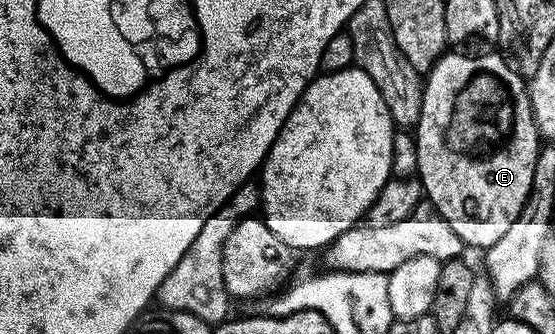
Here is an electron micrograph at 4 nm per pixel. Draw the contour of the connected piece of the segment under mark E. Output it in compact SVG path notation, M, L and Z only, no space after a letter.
M446 51L431 67L424 82L421 94L423 95L423 107L419 111L419 119L415 126L415 138L417 142L417 172L424 196L428 204L437 208L439 215L451 223L451 231L459 235L459 239L470 250L478 249L484 251L490 249L495 243L499 243L499 238L511 228L511 223L523 211L523 203L531 191L531 175L535 175L535 159L539 148L539 134L537 124L531 111L529 102L529 90L526 78L520 77L503 58L497 53L481 53L478 57L468 57L465 53L452 53Z

